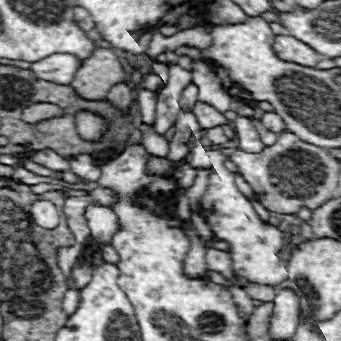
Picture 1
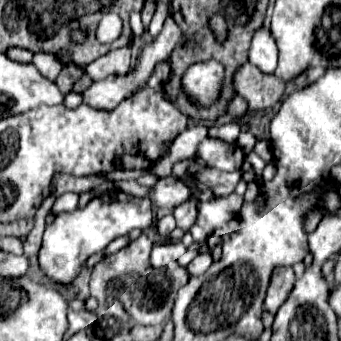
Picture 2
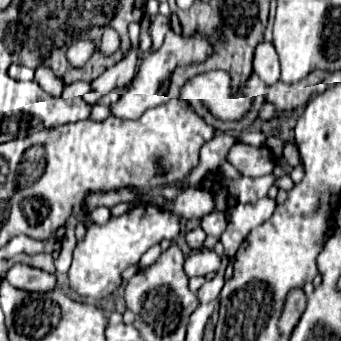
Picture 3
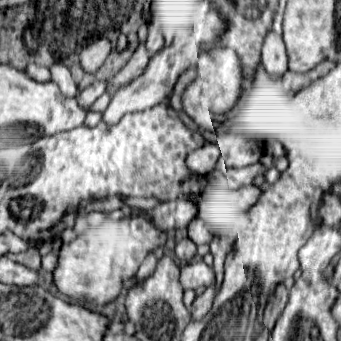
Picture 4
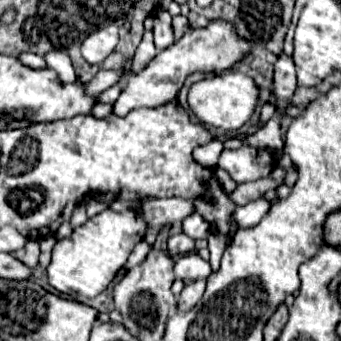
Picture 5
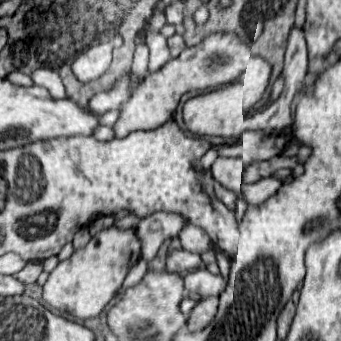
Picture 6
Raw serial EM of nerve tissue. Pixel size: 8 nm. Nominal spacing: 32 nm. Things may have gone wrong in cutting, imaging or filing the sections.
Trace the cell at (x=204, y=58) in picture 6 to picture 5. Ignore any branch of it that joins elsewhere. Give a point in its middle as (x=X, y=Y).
(x=218, y=47)

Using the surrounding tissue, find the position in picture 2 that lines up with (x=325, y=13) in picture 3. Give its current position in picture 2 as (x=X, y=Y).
(x=326, y=7)

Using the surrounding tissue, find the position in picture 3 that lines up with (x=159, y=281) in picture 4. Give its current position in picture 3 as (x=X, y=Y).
(x=163, y=269)

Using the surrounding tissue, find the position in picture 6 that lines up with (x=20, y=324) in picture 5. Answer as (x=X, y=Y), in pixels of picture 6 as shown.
(x=18, y=340)

